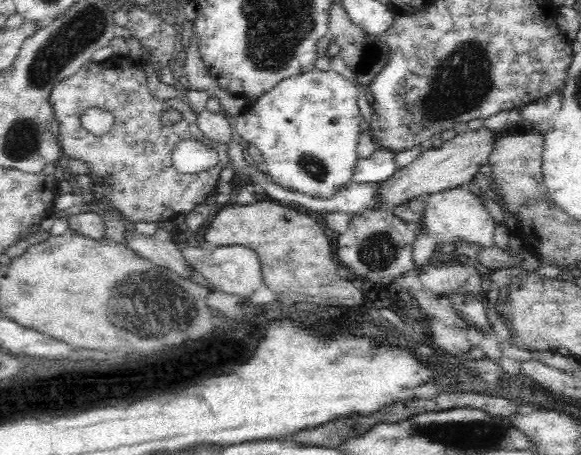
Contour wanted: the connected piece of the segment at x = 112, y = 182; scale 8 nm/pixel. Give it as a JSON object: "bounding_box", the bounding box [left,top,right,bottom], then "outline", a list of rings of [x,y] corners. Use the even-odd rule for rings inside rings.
{"bounding_box":[50,56,230,223],"outline":[[[112,56],[102,63],[91,61],[85,64],[72,77],[52,87],[50,104],[65,160],[77,159],[87,163],[92,179],[92,195],[99,203],[114,205],[128,222],[157,223],[173,219],[173,213],[189,213],[216,191],[219,173],[230,165],[227,143],[211,142],[203,135],[197,125],[198,115],[191,112],[182,96],[163,100],[151,95],[143,64],[131,56]],[[91,107],[107,110],[115,117],[112,130],[102,137],[87,132],[79,122],[81,113]],[[169,111],[183,116],[181,123],[161,122]],[[190,139],[213,149],[218,154],[218,163],[199,173],[176,171],[173,166],[175,146]]]}

